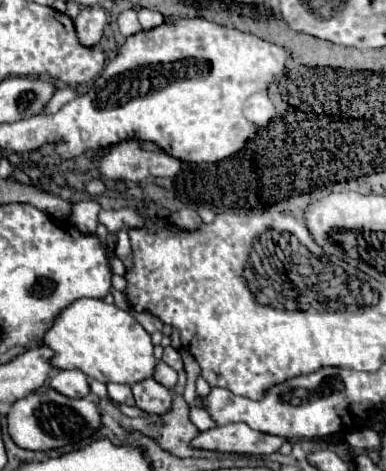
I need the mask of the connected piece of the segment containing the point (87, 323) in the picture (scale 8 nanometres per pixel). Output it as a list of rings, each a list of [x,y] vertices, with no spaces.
[[[80,298],[74,304],[70,304],[54,322],[54,326],[46,332],[44,344],[50,346],[56,356],[54,356],[54,366],[68,370],[68,368],[78,368],[86,376],[96,378],[100,382],[120,382],[120,384],[136,384],[142,382],[144,378],[152,378],[158,360],[154,358],[154,346],[150,340],[150,334],[142,328],[136,318],[130,316],[130,312],[120,310],[114,304],[106,304],[104,300],[98,298]]]

